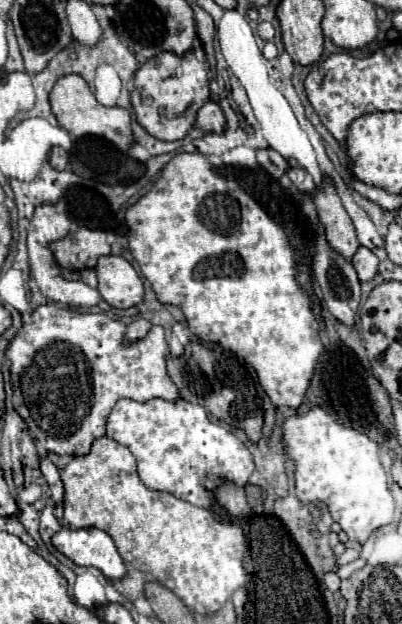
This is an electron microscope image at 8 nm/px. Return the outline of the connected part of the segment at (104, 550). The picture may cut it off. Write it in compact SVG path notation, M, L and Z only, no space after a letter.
M61 528L55 536L53 536L53 546L63 552L69 560L73 560L77 566L93 566L97 570L103 572L105 578L113 580L113 578L123 578L125 574L125 564L123 558L119 556L111 536L99 528L79 528L79 530L71 530L71 528Z

